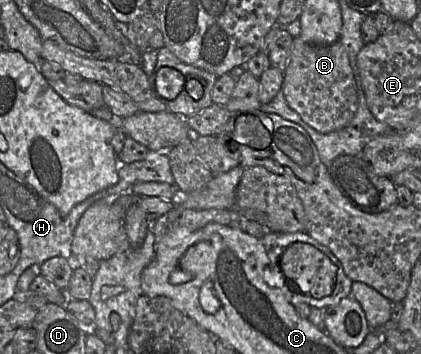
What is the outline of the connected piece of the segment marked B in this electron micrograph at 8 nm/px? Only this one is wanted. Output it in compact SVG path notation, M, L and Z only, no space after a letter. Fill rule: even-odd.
M295 37L281 90L288 105L303 121L323 134L346 127L358 109L355 77L340 40L330 45L316 45Z

